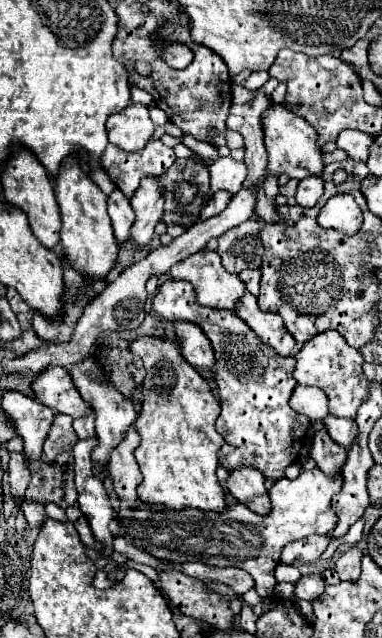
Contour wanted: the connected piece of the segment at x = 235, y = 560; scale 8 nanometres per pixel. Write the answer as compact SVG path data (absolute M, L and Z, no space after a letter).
M317 467L313 471L301 471L301 475L297 479L279 479L271 485L269 489L269 499L271 499L271 511L267 515L259 515L255 511L251 511L245 503L235 501L233 505L225 507L221 513L213 513L213 511L199 511L199 509L169 509L169 507L161 507L161 505L149 505L143 503L141 499L137 499L137 509L129 509L125 517L119 517L119 525L125 529L127 537L137 543L143 551L151 553L153 557L159 559L167 559L173 563L185 563L185 561L201 561L209 567L241 567L245 571L251 573L251 577L255 579L255 591L261 597L267 597L269 593L273 593L277 583L274 571L279 565L281 552L283 547L289 541L295 541L317 533L317 535L329 535L329 531L333 529L335 523L335 515L331 509L331 497L341 491L341 483L343 479L329 479L323 471L317 471Z

